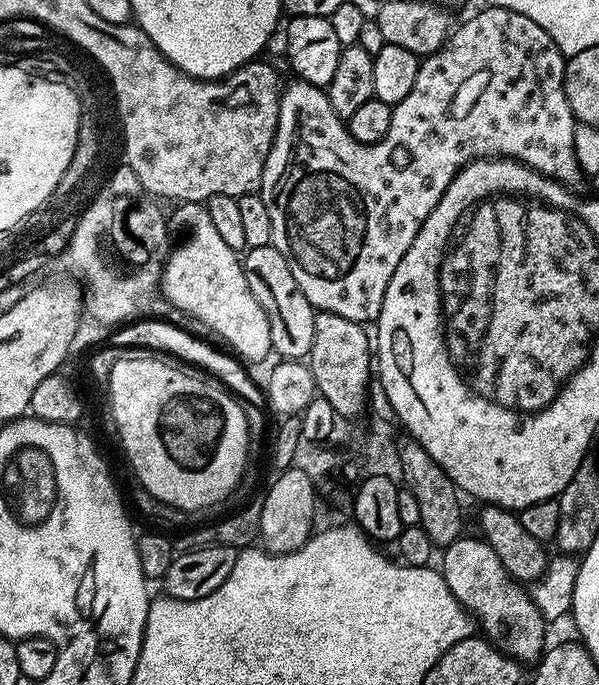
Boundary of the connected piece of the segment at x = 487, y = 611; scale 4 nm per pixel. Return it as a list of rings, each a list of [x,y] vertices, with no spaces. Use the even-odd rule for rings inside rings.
[[[467,536],[454,541],[442,552],[442,575],[446,586],[450,586],[450,594],[454,594],[472,617],[479,635],[493,648],[521,665],[538,665],[546,651],[546,621],[532,600],[531,591],[509,574],[502,558],[494,554],[487,540]]]

